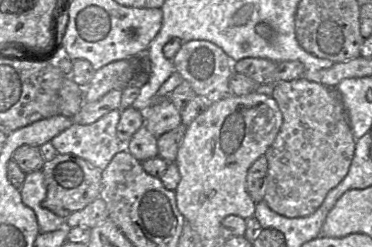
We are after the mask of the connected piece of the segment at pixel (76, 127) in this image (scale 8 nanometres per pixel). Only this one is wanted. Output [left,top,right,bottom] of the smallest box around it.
[51,109,123,172]

